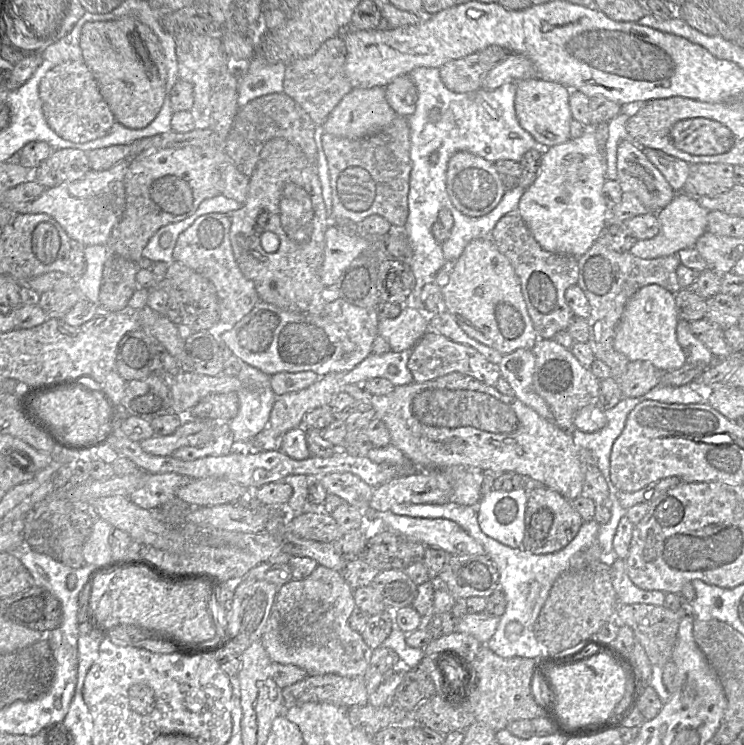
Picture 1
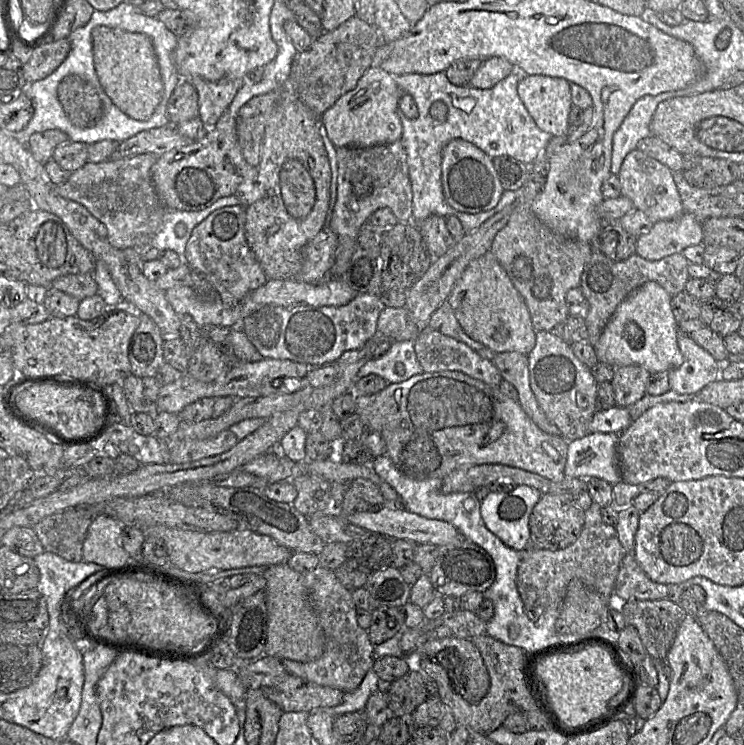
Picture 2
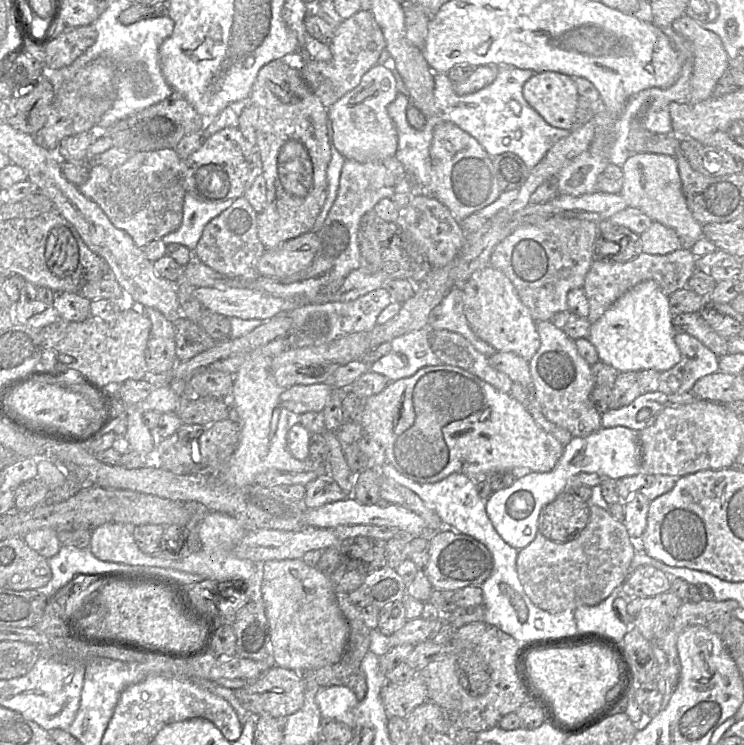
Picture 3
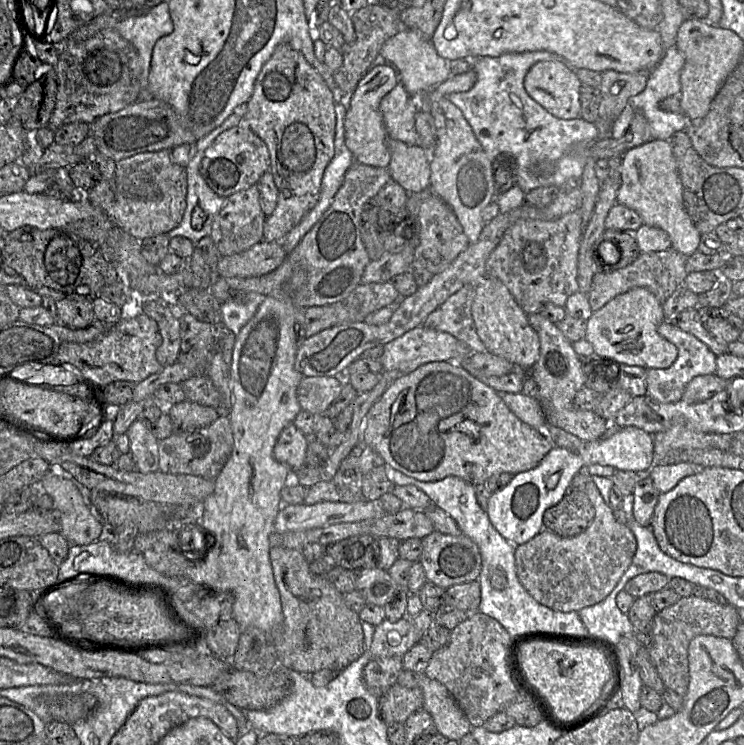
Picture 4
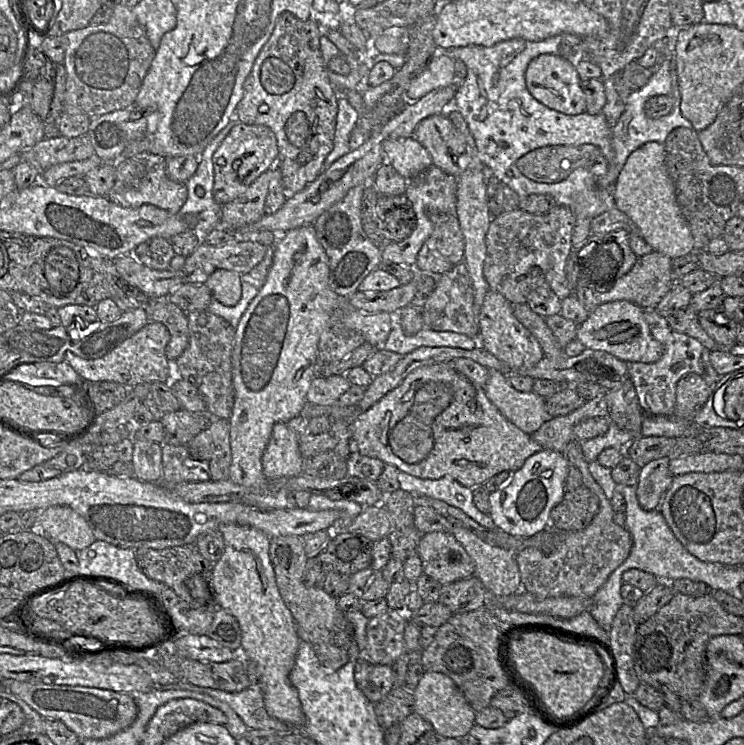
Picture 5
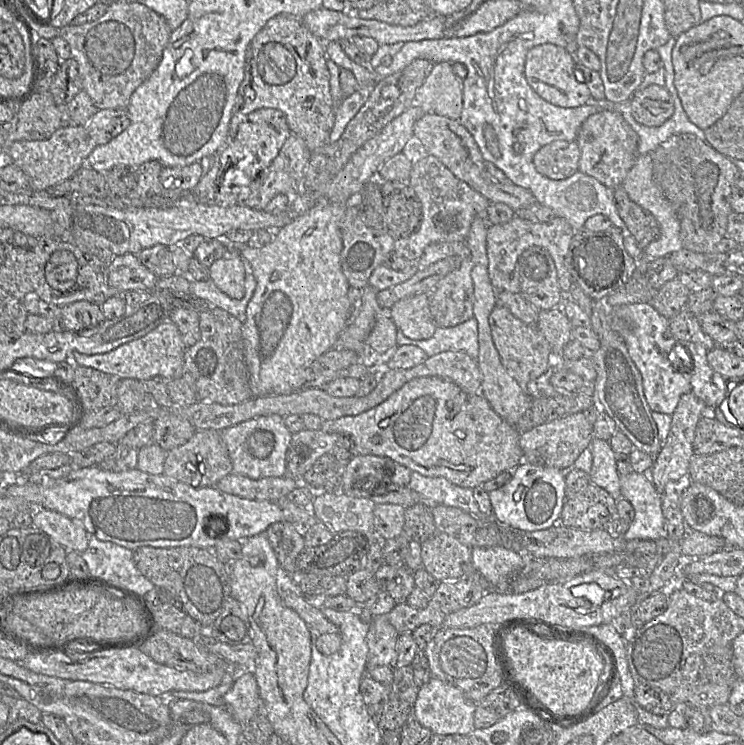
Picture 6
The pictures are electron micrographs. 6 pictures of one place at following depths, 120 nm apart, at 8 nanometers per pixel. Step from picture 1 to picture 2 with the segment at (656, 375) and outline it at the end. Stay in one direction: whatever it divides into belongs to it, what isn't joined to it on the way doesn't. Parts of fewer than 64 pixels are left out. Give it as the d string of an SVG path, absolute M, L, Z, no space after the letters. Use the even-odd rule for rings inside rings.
M622 366L615 368L611 381L616 406L628 408L647 393L646 389L651 372L640 366Z

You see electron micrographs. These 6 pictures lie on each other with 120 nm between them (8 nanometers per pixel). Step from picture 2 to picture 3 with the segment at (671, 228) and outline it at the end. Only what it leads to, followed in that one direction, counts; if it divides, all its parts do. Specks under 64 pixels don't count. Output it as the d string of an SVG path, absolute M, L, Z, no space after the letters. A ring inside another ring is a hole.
M655 221L640 234L640 239L642 251L646 254L666 255L683 247L675 230Z

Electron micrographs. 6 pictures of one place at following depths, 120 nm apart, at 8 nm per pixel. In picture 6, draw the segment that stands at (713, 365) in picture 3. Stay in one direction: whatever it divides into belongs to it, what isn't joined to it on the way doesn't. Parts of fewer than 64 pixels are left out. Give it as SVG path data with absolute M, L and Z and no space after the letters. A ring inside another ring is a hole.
M651 303L624 304L610 309L615 309L615 315L628 323L628 335L623 335L623 340L630 358L641 373L644 396L652 411L672 415L680 397L686 393L694 393L707 409L723 400L727 378L710 367L707 361L708 350L699 343L676 339L670 330L669 320ZM677 346L681 349L677 349ZM675 352L690 355L692 368L689 371L678 370L683 364L681 359L674 360Z

